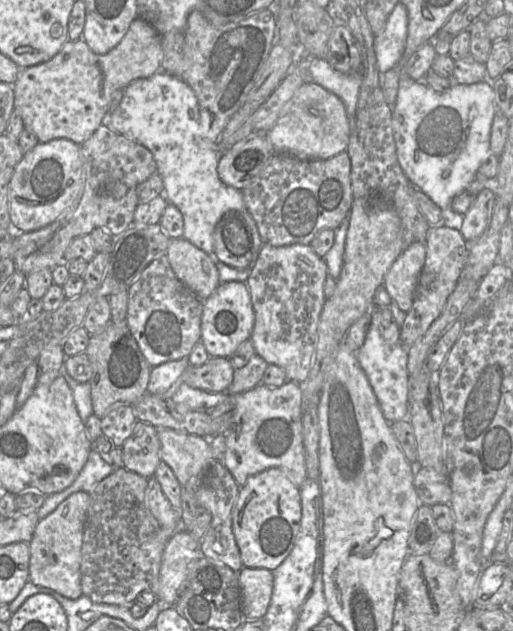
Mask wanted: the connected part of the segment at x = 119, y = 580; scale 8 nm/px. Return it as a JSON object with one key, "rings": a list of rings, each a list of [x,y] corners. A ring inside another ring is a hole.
{"rings":[[[124,467],[117,468],[112,474],[104,478],[89,492],[90,502],[86,513],[84,524],[83,542],[81,549],[81,564],[80,564],[80,580],[82,587],[82,595],[87,596],[95,603],[113,604],[113,605],[129,605],[135,603],[135,598],[142,591],[153,592],[157,596],[158,579],[160,566],[162,561],[163,551],[170,537],[167,537],[160,527],[157,519],[153,516],[149,508],[146,506],[146,488],[148,479],[141,475],[127,470]]]}

